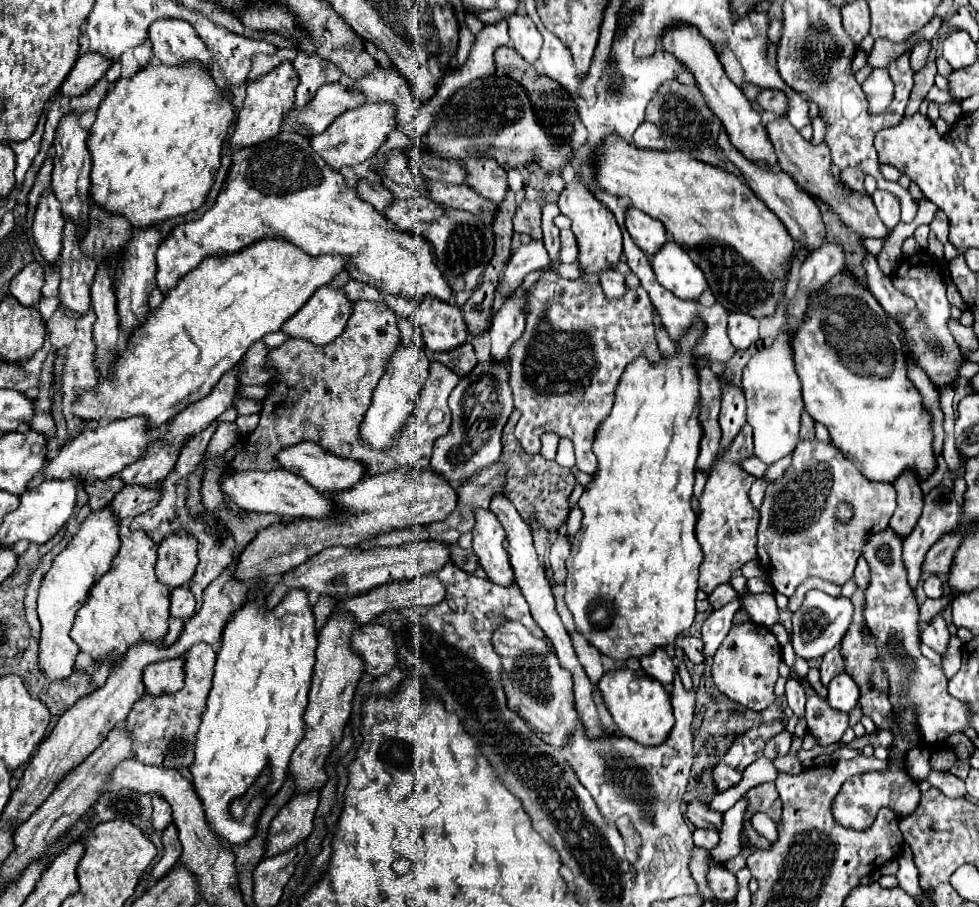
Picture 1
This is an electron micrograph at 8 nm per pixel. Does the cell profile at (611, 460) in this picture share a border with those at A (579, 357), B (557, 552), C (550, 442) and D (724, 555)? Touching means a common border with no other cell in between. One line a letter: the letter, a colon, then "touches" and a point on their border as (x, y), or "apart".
A: touches (613, 404)
B: touches (566, 559)
C: apart
D: touches (702, 552)

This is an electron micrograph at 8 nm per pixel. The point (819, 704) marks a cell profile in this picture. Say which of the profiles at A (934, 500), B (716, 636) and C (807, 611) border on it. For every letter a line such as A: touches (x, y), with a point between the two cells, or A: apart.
A: apart
B: apart
C: apart

